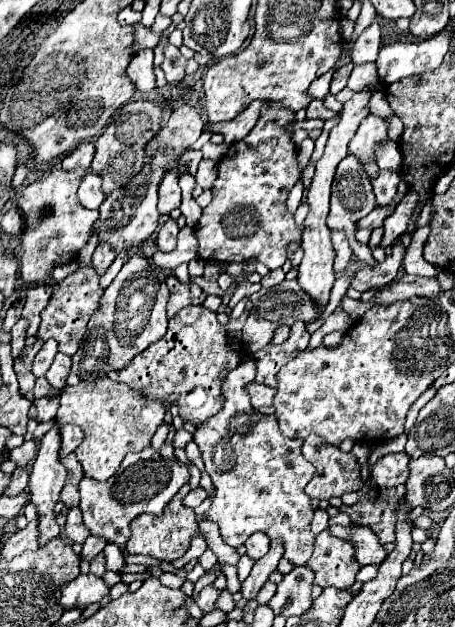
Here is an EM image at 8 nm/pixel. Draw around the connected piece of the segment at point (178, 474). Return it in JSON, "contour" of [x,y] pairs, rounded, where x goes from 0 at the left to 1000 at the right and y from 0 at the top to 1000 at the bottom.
{"contour":[[[323,713],[305,722],[279,722],[257,758],[240,767],[209,767],[209,764],[182,764],[174,774],[178,786],[178,815],[182,831],[196,841],[200,853],[218,853],[231,863],[244,863],[262,869],[273,879],[279,856],[284,856],[284,834],[314,821],[358,818],[358,809],[376,793],[415,767],[415,748],[407,738],[393,738],[389,732],[358,732],[349,719],[336,713]]]}

